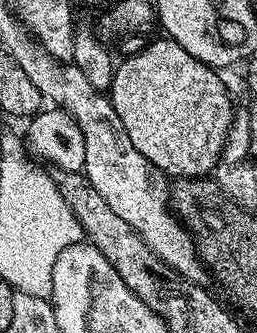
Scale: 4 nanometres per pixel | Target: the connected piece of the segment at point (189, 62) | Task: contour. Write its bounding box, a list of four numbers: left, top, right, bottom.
[109,40,233,179]

